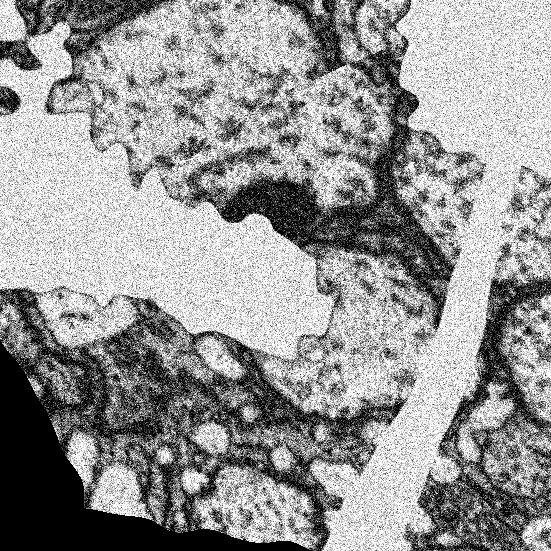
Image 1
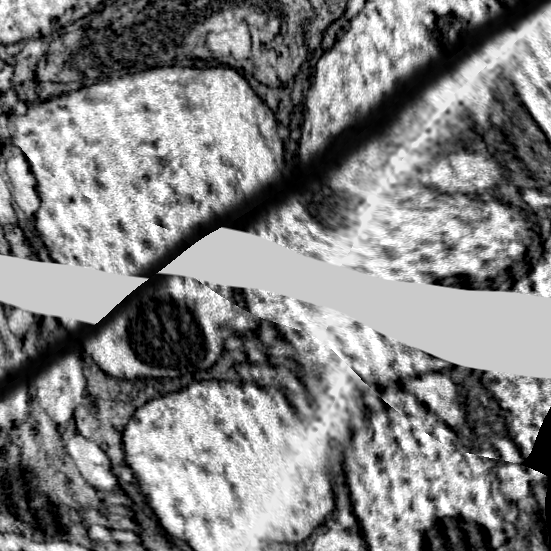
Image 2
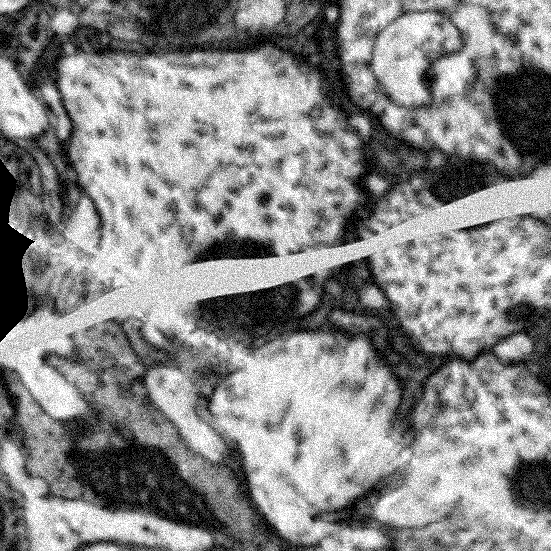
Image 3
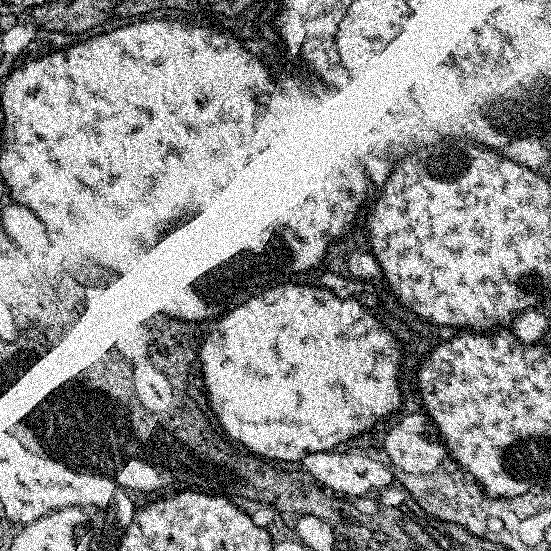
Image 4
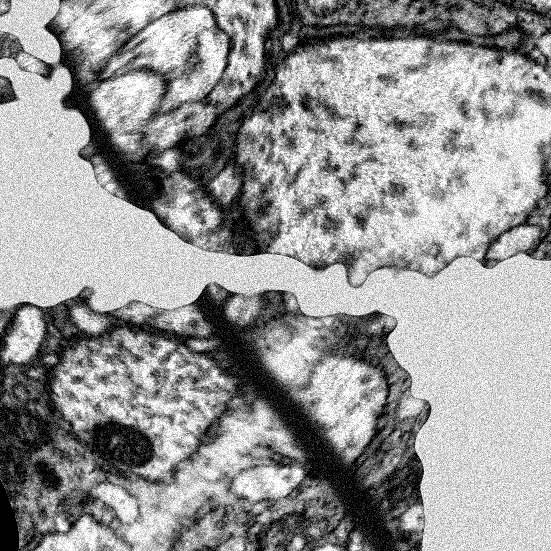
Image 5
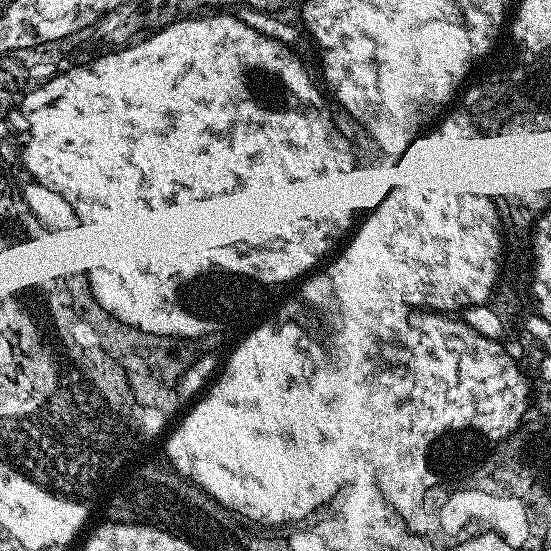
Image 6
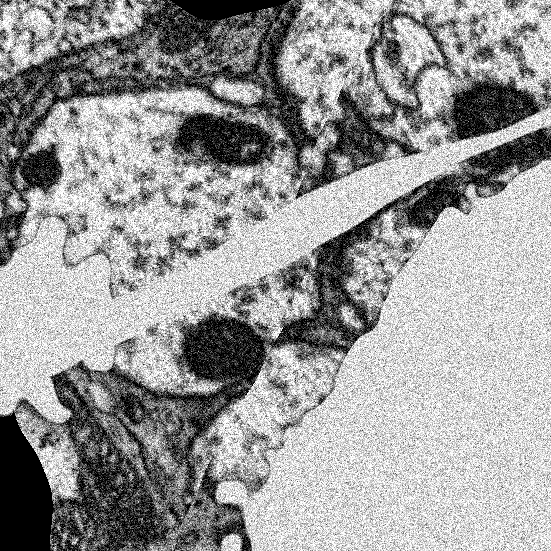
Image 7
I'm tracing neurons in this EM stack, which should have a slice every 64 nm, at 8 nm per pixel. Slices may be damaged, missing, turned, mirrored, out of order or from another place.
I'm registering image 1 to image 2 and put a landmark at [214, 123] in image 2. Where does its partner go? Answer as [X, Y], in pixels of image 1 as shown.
[231, 43]

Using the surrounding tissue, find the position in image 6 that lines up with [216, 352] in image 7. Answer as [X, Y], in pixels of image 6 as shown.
[206, 296]

